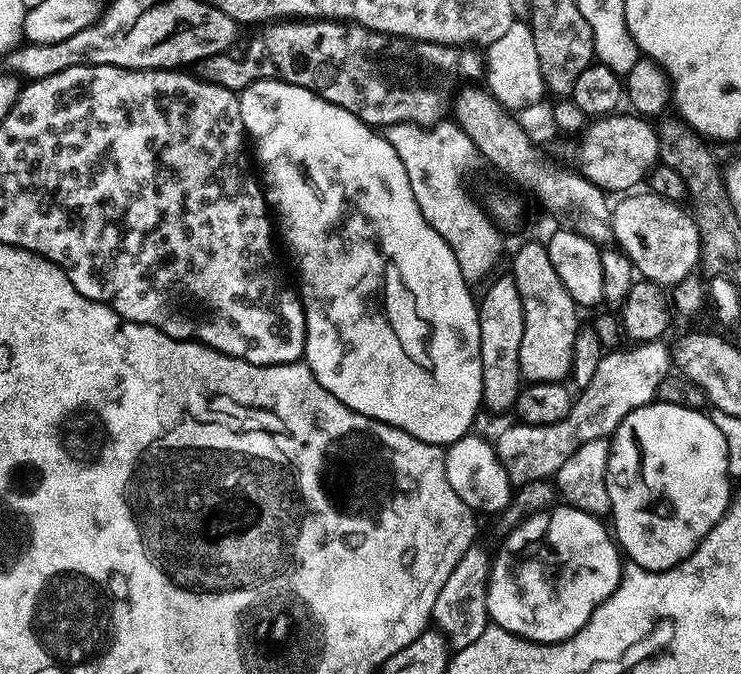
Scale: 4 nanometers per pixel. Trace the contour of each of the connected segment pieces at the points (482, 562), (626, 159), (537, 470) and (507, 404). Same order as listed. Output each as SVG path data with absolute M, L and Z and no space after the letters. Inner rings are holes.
M477 542L458 558L458 566L446 578L446 586L442 586L437 601L434 602L431 623L439 628L453 649L459 650L470 646L489 626L488 607L486 598L488 594L488 579L492 574L492 556L490 552Z
M597 119L587 125L584 138L586 138L586 144L580 152L579 171L583 172L584 177L590 182L606 186L609 193L624 194L631 189L628 188L631 184L643 185L650 170L656 167L660 158L660 137L656 132L633 136L616 132L610 134L608 128L604 128L604 124ZM606 144L616 144L616 152L612 148L602 149ZM615 156L616 160L612 160Z
M663 339L646 340L628 346L632 348L624 348L621 352L605 351L598 362L594 378L573 399L570 414L566 414L562 422L512 422L509 428L502 429L500 437L495 437L494 447L513 485L555 477L562 462L566 462L566 458L570 458L578 446L611 437L626 414L653 403L656 391L674 368L673 353L664 343Z
M511 274L500 276L478 300L480 309L480 349L482 350L482 394L483 407L492 412L504 412L513 407L522 387L520 375L520 347L522 346L522 330L524 329L524 311L522 310L522 294L518 294L518 286Z

